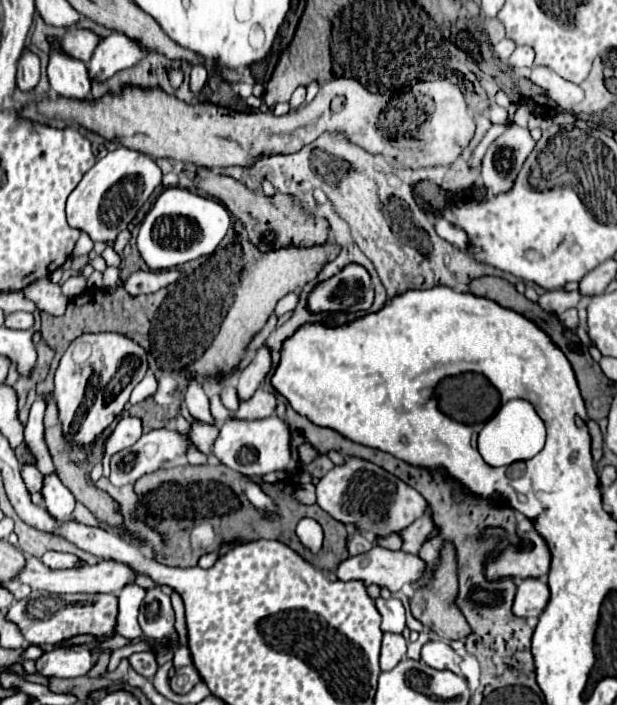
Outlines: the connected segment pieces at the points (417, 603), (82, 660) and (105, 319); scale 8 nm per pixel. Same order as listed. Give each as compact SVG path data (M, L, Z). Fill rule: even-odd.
M446 544L442 548L440 554L440 564L434 572L434 580L428 588L420 588L412 600L410 600L410 612L412 616L422 622L426 628L430 628L432 632L436 632L440 638L444 640L464 640L470 634L470 626L464 620L464 616L460 614L460 610L454 606L454 598L452 594L458 592L458 576L456 576L456 556L454 556L454 548L450 544Z
M70 646L70 648L56 648L44 652L36 660L36 672L50 678L76 678L88 674L92 668L94 658L86 646Z
M122 286L114 294L106 294L104 290L92 288L92 290L84 292L82 296L76 296L68 304L68 308L62 316L52 316L52 314L42 312L42 338L56 350L56 356L52 360L52 366L50 366L50 372L48 372L46 380L36 386L36 392L38 394L50 394L52 392L54 372L58 368L60 356L64 354L68 344L76 336L86 334L86 332L118 332L118 334L124 334L126 338L134 340L136 344L140 344L146 352L150 352L150 336L148 336L150 322L152 322L152 310L146 310L146 296L132 298L130 294L124 292Z

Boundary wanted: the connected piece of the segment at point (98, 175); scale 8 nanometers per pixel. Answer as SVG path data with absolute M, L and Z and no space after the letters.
M118 146L116 150L100 158L86 172L80 184L68 196L68 202L66 202L68 224L72 228L78 228L90 234L94 242L114 242L116 236L122 230L126 230L128 224L134 220L140 206L160 186L160 180L162 180L162 170L154 162L154 158L138 150Z

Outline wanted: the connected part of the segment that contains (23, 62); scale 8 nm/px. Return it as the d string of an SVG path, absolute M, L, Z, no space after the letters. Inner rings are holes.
M24 50L24 54L18 60L16 84L22 92L30 92L36 88L38 80L40 80L40 60L30 50Z

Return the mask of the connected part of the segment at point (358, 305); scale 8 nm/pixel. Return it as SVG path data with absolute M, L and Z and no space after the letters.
M348 264L340 274L318 284L310 298L312 312L368 312L374 300L370 274L358 266Z

